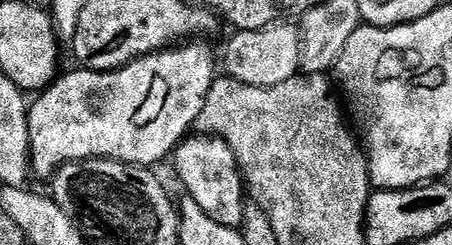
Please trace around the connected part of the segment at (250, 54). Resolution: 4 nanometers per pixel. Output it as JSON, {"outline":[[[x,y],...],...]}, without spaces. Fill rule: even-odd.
{"outline":[[[277,21],[253,31],[236,31],[222,55],[222,71],[227,78],[255,87],[282,85],[297,74],[300,65],[300,33],[288,21]]]}

